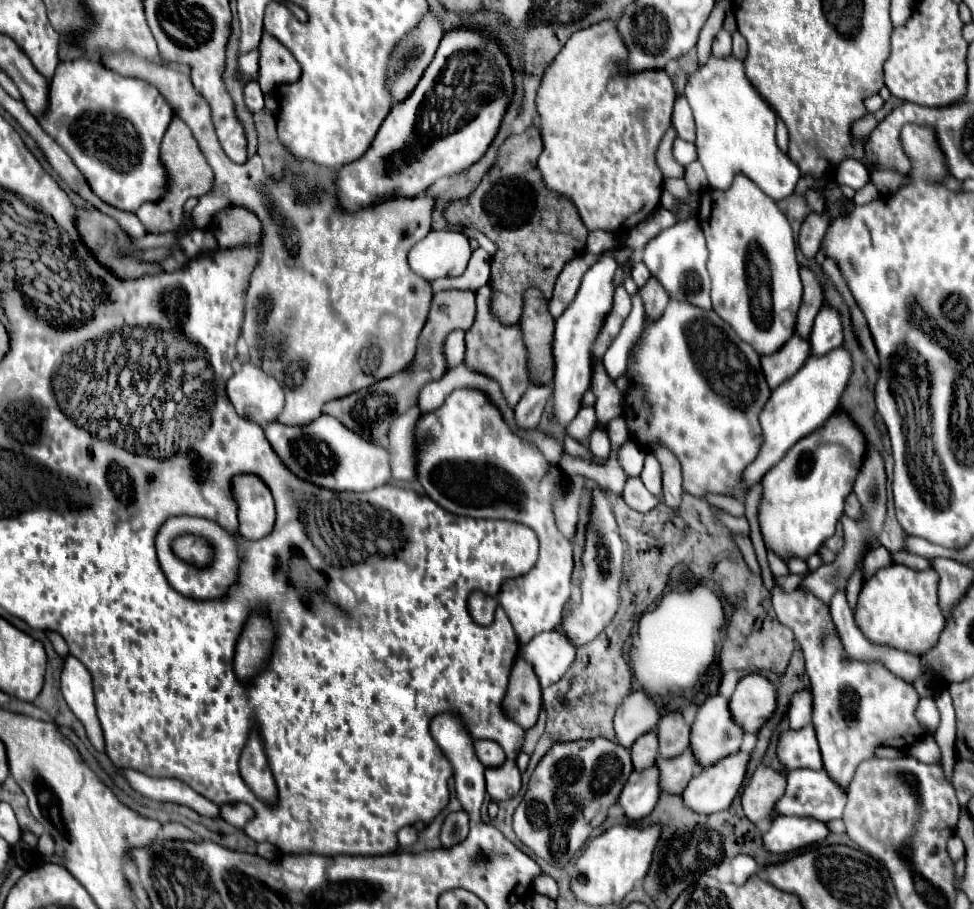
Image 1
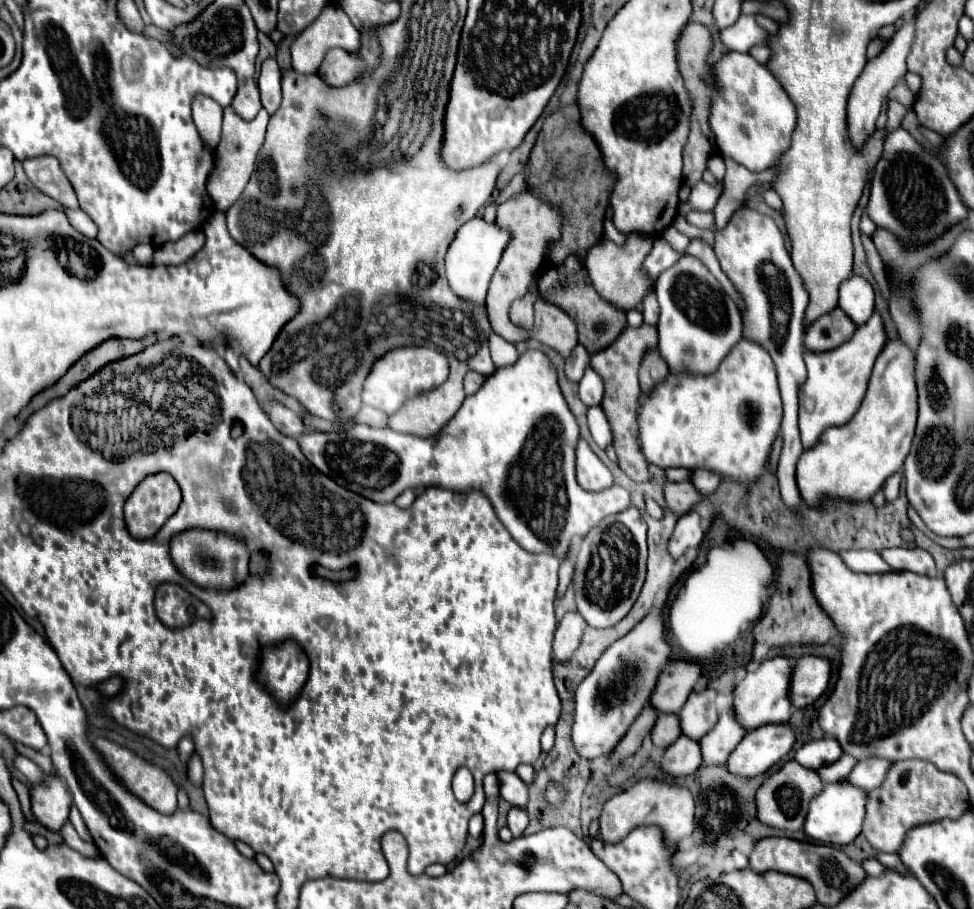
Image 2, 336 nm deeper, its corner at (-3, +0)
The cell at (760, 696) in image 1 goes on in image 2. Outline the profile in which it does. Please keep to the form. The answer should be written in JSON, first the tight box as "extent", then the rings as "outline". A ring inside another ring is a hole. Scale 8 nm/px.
{"extent":[791,656,831,708],"outline":[[[803,656],[795,660],[791,672],[791,704],[795,708],[805,708],[813,704],[827,688],[831,676],[831,666],[825,658]]]}

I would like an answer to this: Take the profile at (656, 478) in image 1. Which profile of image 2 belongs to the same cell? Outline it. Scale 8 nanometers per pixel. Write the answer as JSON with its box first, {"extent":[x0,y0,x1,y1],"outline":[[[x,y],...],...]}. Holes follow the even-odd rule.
{"extent":[691,470,719,496],"outline":[[[695,470],[691,472],[691,484],[695,484],[695,488],[699,488],[699,492],[703,492],[703,496],[709,496],[715,492],[715,488],[719,486],[719,476],[709,472],[709,470]]]}

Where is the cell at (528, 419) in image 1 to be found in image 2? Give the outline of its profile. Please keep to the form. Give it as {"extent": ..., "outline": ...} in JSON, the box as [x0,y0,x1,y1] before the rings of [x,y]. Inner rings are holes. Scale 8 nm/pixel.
{"extent":[565,344,589,382],"outline":[[[577,344],[573,348],[573,352],[571,352],[571,356],[565,360],[565,376],[567,376],[567,380],[579,382],[581,376],[583,376],[583,370],[587,366],[587,362],[589,362],[589,352],[583,346]]]}

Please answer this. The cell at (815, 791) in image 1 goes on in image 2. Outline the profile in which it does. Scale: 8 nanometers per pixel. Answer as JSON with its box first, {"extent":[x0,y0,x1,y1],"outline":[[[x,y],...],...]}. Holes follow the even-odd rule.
{"extent":[843,758,891,792],"outline":[[[879,758],[861,760],[861,762],[855,764],[855,768],[849,772],[849,776],[843,778],[843,782],[855,784],[857,788],[863,788],[865,792],[871,792],[873,788],[877,788],[883,782],[889,766],[891,766],[889,760],[879,760]]]}

